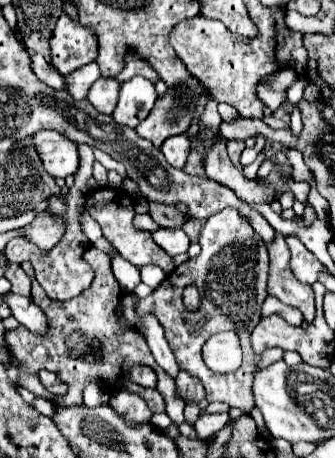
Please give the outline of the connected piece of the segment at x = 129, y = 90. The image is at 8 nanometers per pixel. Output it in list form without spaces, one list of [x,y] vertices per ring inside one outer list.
[[[133,77],[121,85],[121,97],[113,119],[127,127],[137,127],[153,109],[157,99],[155,85],[145,77]]]

